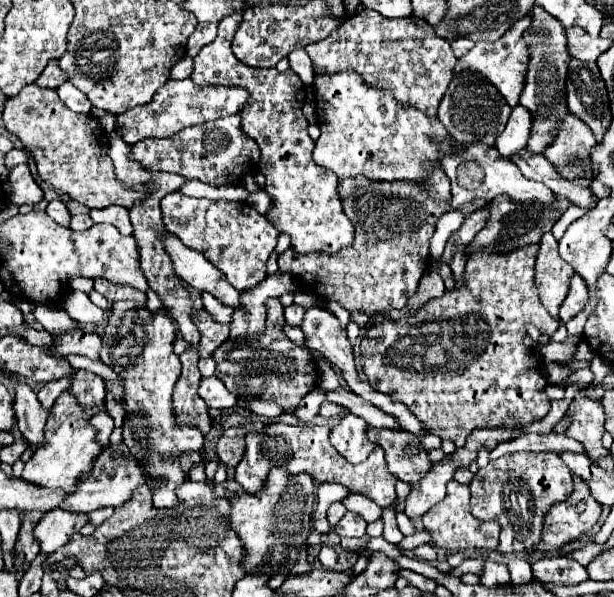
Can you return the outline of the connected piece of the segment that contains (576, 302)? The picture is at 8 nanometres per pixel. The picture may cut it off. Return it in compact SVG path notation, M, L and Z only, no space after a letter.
M573 275L569 279L569 293L565 297L565 301L561 303L561 309L559 309L559 319L563 323L567 323L571 317L575 317L587 303L587 285L585 281L581 281L581 277Z

